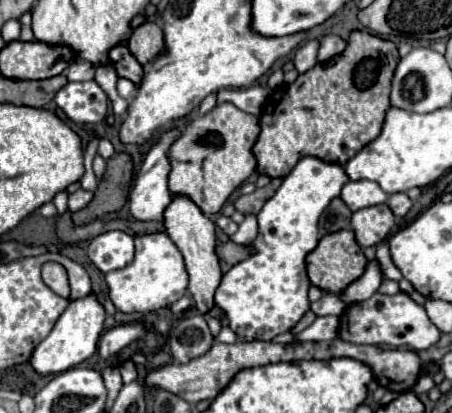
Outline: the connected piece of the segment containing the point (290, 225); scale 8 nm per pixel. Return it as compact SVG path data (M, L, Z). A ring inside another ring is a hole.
M303 157L283 179L277 193L263 205L257 215L259 233L251 243L251 257L233 265L215 293L217 307L227 315L229 327L241 341L271 341L291 331L309 311L307 291L311 287L305 257L319 243L317 221L333 197L349 181L341 165L325 163L317 157Z

